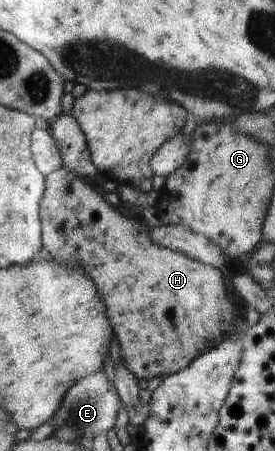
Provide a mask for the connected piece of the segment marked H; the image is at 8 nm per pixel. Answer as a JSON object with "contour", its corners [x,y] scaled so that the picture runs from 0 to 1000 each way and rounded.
{"contour":[[[229,370],[160,397],[164,426],[145,457],[149,543],[193,574],[298,594],[335,621],[425,745],[447,809],[502,845],[596,838],[662,823],[760,774],[789,747],[818,747],[847,734],[855,678],[825,659],[829,623],[796,594],[553,539],[527,492],[440,457],[400,455],[345,406],[316,406]]]}

